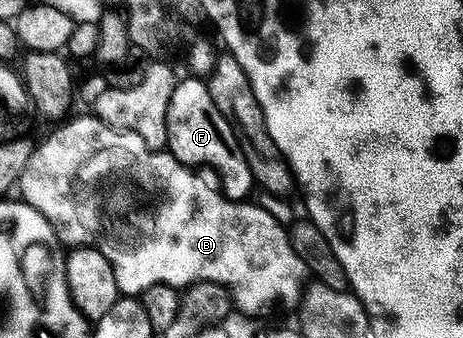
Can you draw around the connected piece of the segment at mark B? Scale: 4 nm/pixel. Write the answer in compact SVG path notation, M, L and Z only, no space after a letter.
M87 114L62 124L57 131L50 132L41 143L33 146L30 161L20 174L19 198L42 213L48 195L44 189L44 175L62 175L64 161L68 163L68 159L84 153L84 147L116 145L122 143L122 139L132 139L132 263L120 263L120 253L118 257L106 257L114 269L121 296L140 297L144 291L159 283L177 289L187 289L193 283L222 283L232 292L233 304L245 315L261 317L274 310L276 302L292 308L300 303L306 290L306 268L290 245L286 227L266 208L255 207L252 201L227 199L202 176L195 175L200 173L180 163L167 150L150 148L138 133L119 131L97 119L95 114Z

